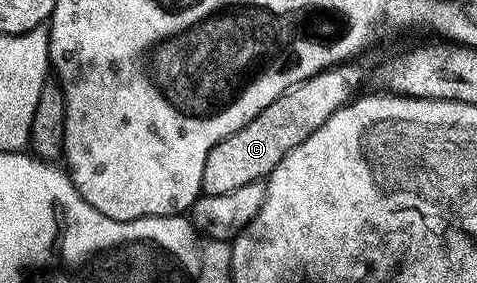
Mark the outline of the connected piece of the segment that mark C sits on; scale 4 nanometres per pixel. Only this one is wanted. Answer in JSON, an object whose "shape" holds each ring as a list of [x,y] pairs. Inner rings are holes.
{"shape":[[[356,63],[338,64],[328,71],[318,71],[310,79],[304,79],[284,91],[267,109],[263,109],[238,131],[219,141],[207,153],[207,165],[203,165],[201,189],[204,194],[231,193],[239,185],[264,180],[287,157],[295,145],[299,145],[331,117],[339,108],[354,98],[353,92],[363,79],[362,69]]]}

